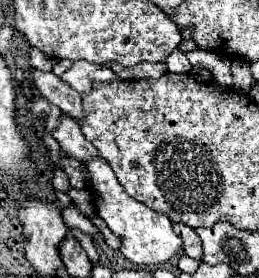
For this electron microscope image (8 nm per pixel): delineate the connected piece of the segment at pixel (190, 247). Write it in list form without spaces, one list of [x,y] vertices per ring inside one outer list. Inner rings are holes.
[[[174,224],[174,230],[176,230],[176,234],[180,234],[180,238],[184,240],[184,254],[188,254],[188,256],[194,258],[194,260],[200,260],[202,246],[200,246],[198,234],[196,234],[192,228],[184,226],[184,224]]]

